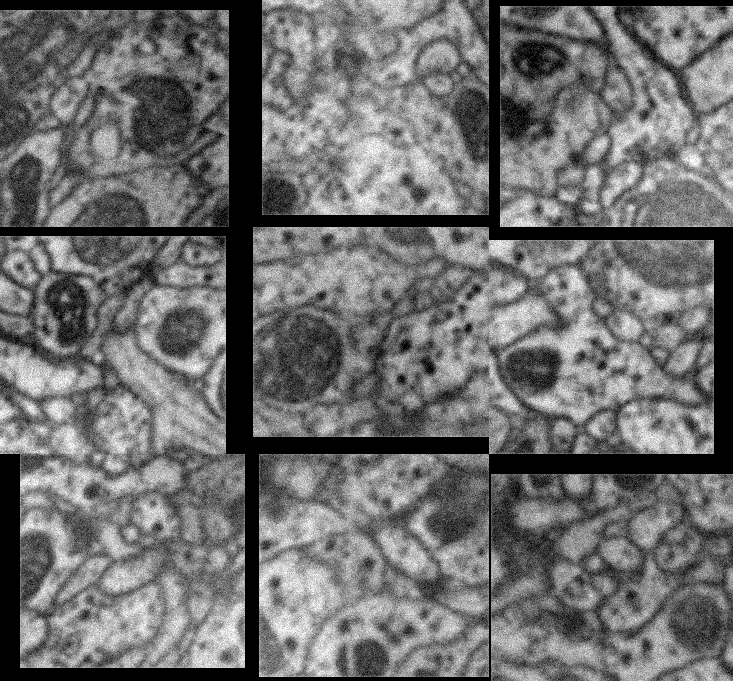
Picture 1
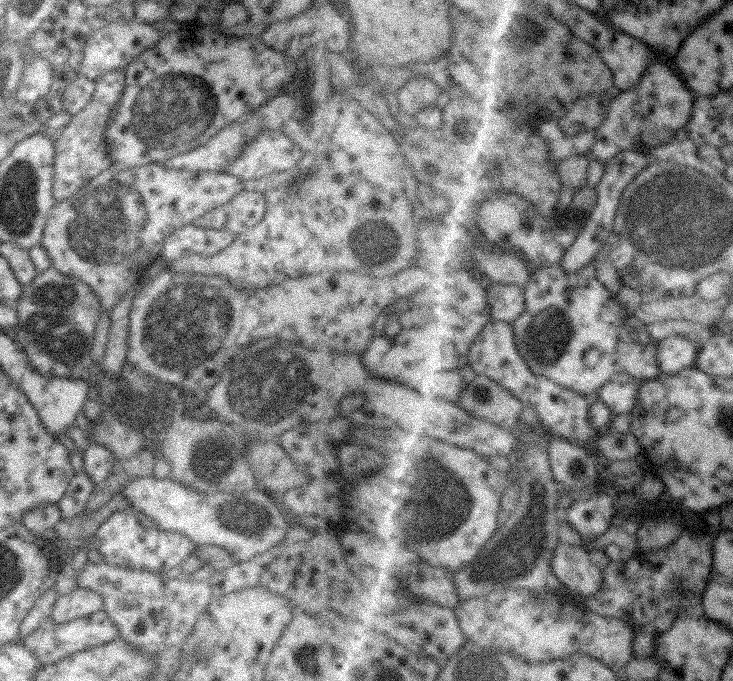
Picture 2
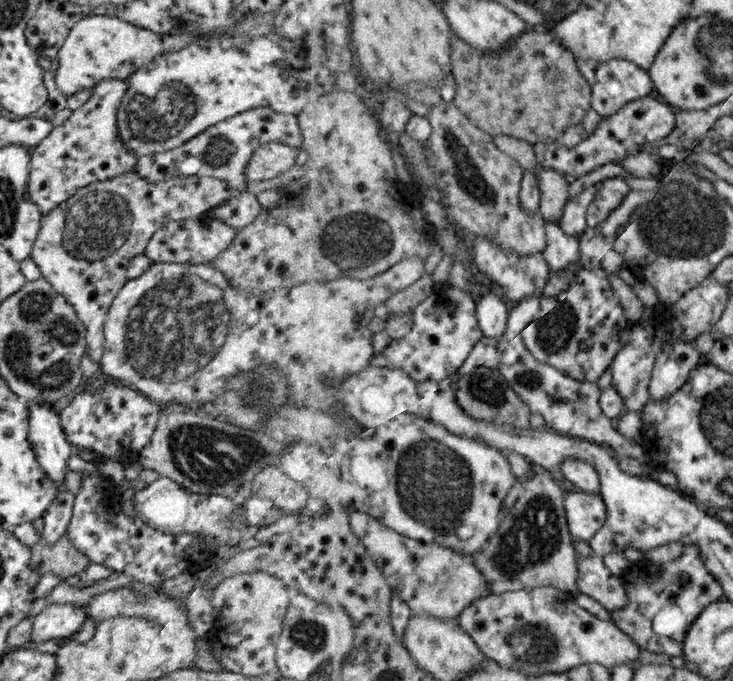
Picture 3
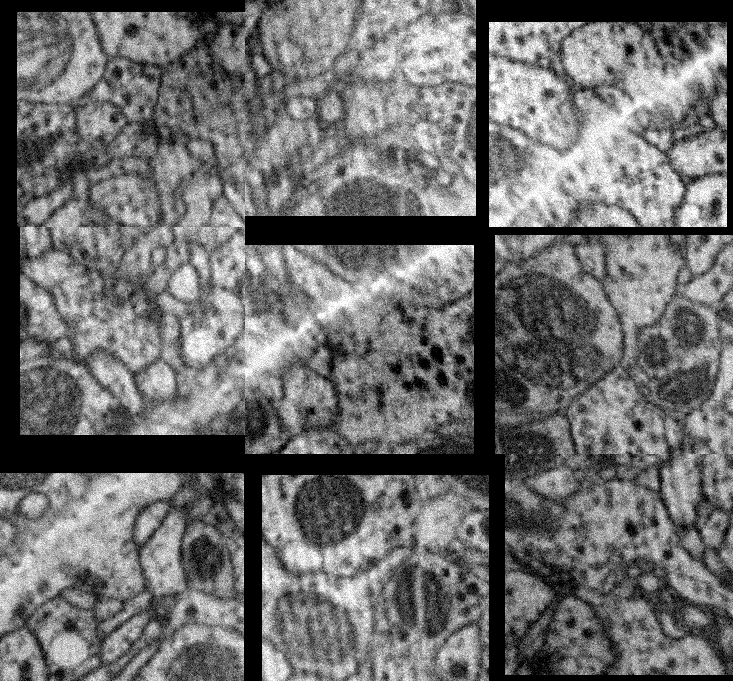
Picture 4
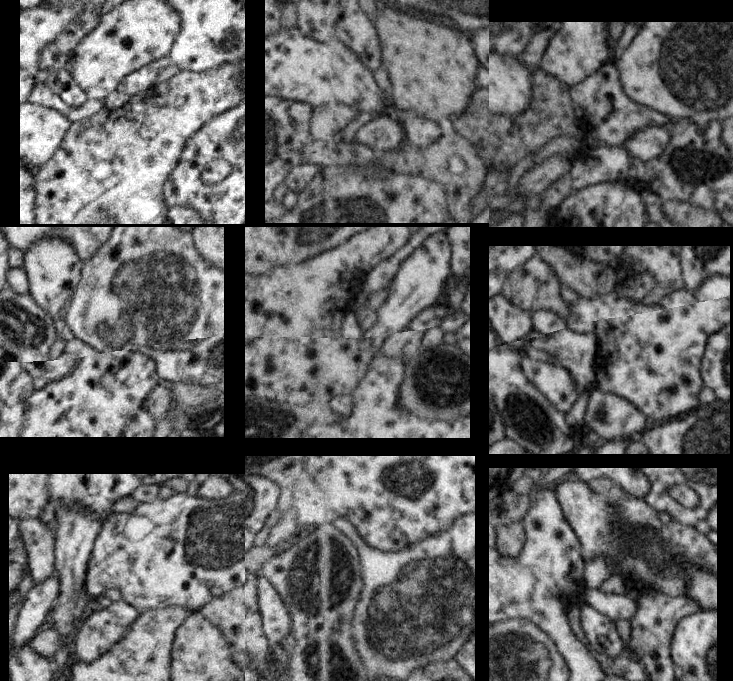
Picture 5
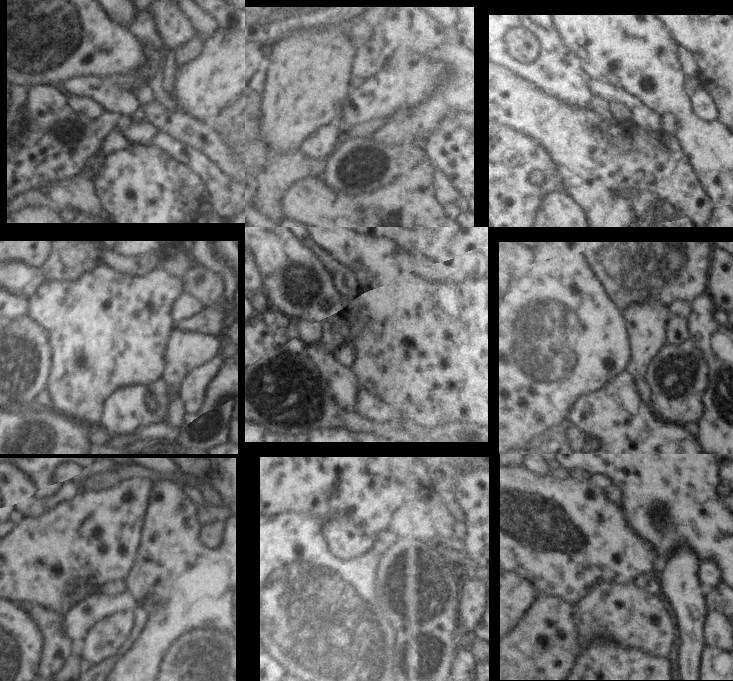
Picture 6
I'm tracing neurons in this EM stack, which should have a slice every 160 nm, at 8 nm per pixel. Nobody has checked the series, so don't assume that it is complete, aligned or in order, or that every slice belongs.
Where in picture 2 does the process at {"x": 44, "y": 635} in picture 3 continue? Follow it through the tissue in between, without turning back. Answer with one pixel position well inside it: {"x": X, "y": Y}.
{"x": 82, "y": 603}

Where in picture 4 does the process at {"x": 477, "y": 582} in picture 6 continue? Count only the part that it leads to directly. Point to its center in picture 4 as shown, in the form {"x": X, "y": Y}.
{"x": 457, "y": 663}

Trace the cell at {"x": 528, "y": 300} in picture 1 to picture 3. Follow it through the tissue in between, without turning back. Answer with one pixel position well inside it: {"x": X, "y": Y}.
{"x": 494, "y": 316}

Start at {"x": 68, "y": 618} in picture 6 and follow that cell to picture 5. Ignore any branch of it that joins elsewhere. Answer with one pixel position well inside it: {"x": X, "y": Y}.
{"x": 620, "y": 606}

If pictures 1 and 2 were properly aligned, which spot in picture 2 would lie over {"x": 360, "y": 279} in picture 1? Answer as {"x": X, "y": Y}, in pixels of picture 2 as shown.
{"x": 338, "y": 300}

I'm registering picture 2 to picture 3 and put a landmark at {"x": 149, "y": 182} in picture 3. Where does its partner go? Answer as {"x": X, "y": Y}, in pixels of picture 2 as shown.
{"x": 158, "y": 178}

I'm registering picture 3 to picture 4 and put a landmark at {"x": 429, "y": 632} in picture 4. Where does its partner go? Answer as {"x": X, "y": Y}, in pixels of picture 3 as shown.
{"x": 325, "y": 596}

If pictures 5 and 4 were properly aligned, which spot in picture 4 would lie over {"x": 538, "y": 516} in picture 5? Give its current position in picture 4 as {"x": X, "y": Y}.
{"x": 184, "y": 528}

